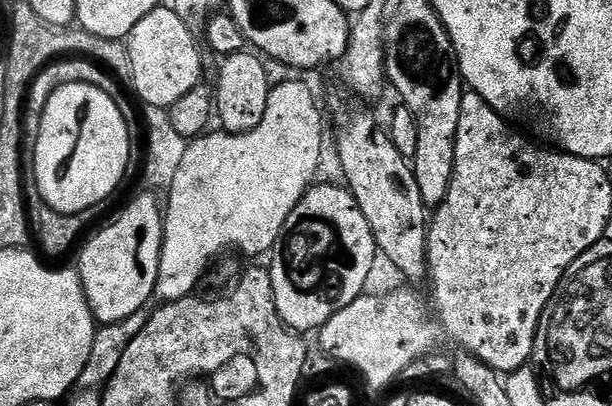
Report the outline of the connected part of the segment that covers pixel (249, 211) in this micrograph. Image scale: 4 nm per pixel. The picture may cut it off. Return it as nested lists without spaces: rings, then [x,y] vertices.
[[[296,79],[285,81],[279,86],[270,88],[269,102],[267,111],[257,127],[246,133],[227,133],[224,131],[206,132],[204,135],[190,140],[186,147],[186,155],[179,164],[179,169],[175,172],[175,177],[168,187],[167,196],[169,198],[163,201],[163,228],[161,231],[161,254],[159,255],[159,279],[157,280],[157,291],[155,294],[158,302],[178,301],[184,297],[190,296],[193,289],[201,281],[201,276],[209,269],[209,264],[216,257],[221,257],[224,253],[229,253],[234,249],[237,253],[246,253],[249,257],[257,257],[260,253],[268,254],[272,250],[273,244],[279,239],[283,231],[283,223],[287,223],[287,215],[295,211],[295,207],[301,201],[301,196],[307,192],[314,184],[317,177],[317,168],[320,166],[320,155],[323,146],[321,140],[321,113],[317,110],[316,98],[313,98],[305,86],[304,80]]]

